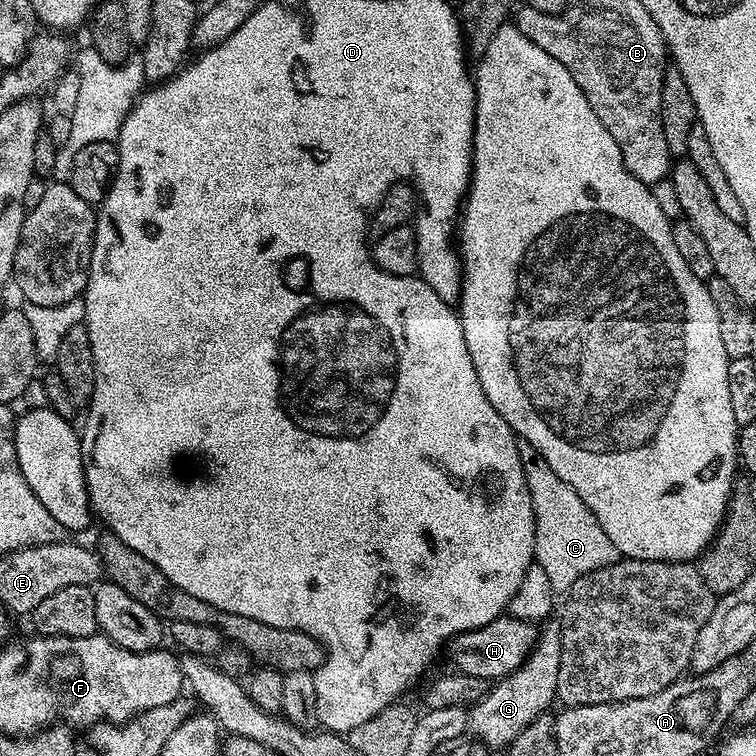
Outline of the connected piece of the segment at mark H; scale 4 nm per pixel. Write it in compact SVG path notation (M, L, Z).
M502 615L494 622L469 632L453 636L450 641L455 671L462 675L474 675L489 682L503 678L524 665L524 660L532 653L536 644L538 628L535 623L520 620L516 616Z

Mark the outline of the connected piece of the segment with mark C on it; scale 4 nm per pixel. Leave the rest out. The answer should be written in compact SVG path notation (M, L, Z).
M517 439L516 445L534 506L535 563L546 570L552 589L557 594L566 594L574 586L574 582L578 582L578 578L620 561L620 551L616 549L614 542L610 542L606 530L598 526L598 518L594 518L590 506L586 506L586 502L582 502L578 494L574 494L574 486L562 482L562 478L558 478L558 474L550 470L546 458L542 458L542 454L538 454L538 450L534 450L528 440Z

